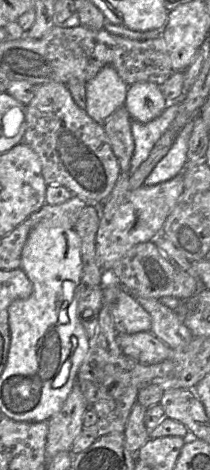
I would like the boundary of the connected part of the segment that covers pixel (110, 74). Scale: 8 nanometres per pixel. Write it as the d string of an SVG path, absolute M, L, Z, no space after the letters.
M110 65L104 66L86 83L86 112L97 123L104 124L120 107L124 106L127 85Z

